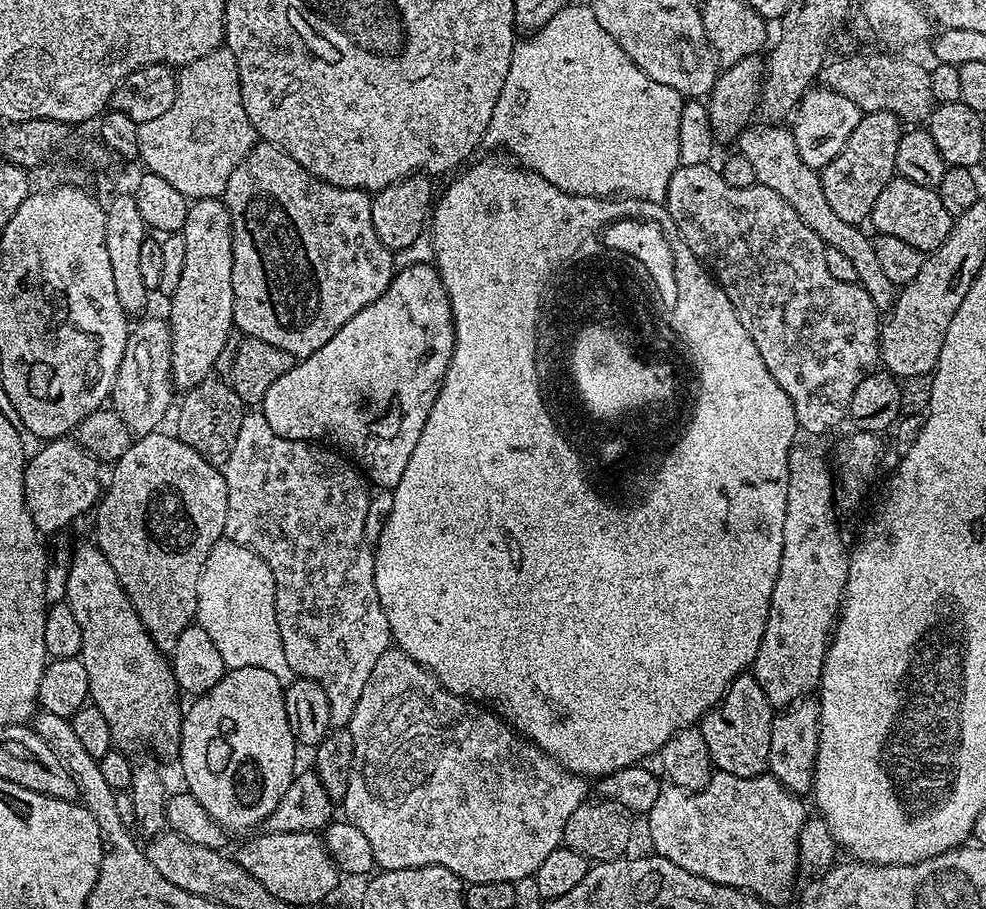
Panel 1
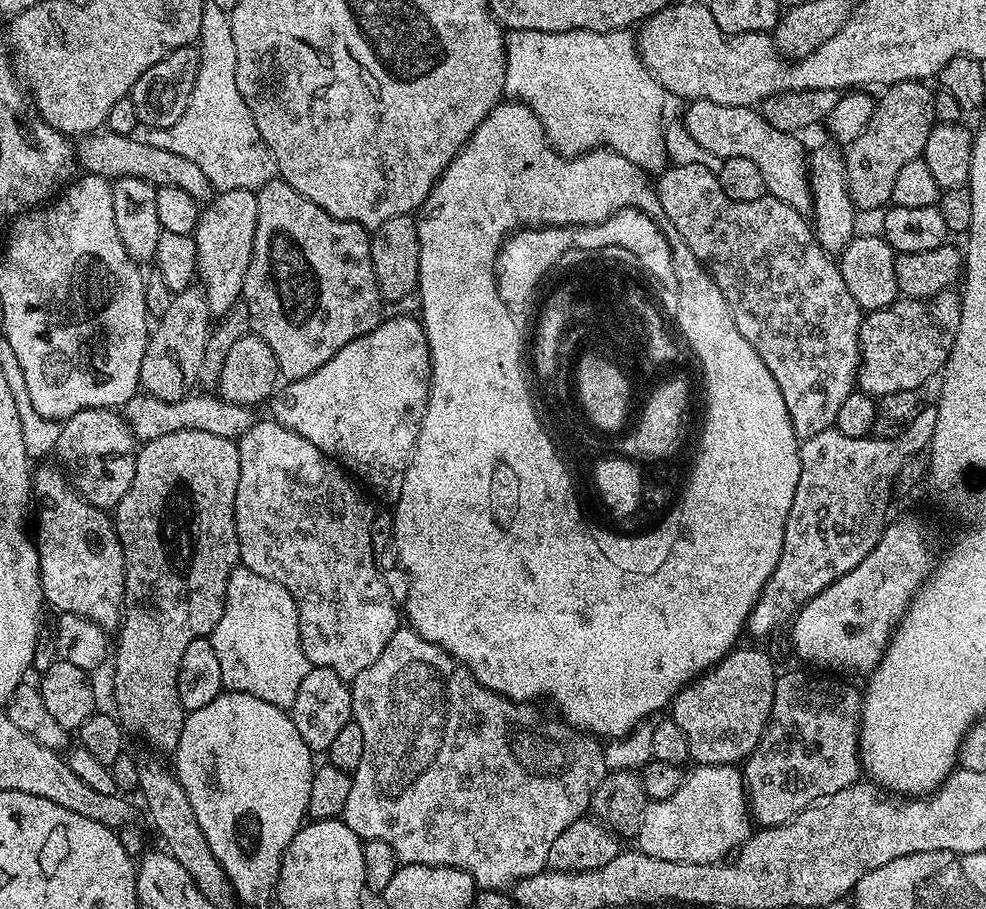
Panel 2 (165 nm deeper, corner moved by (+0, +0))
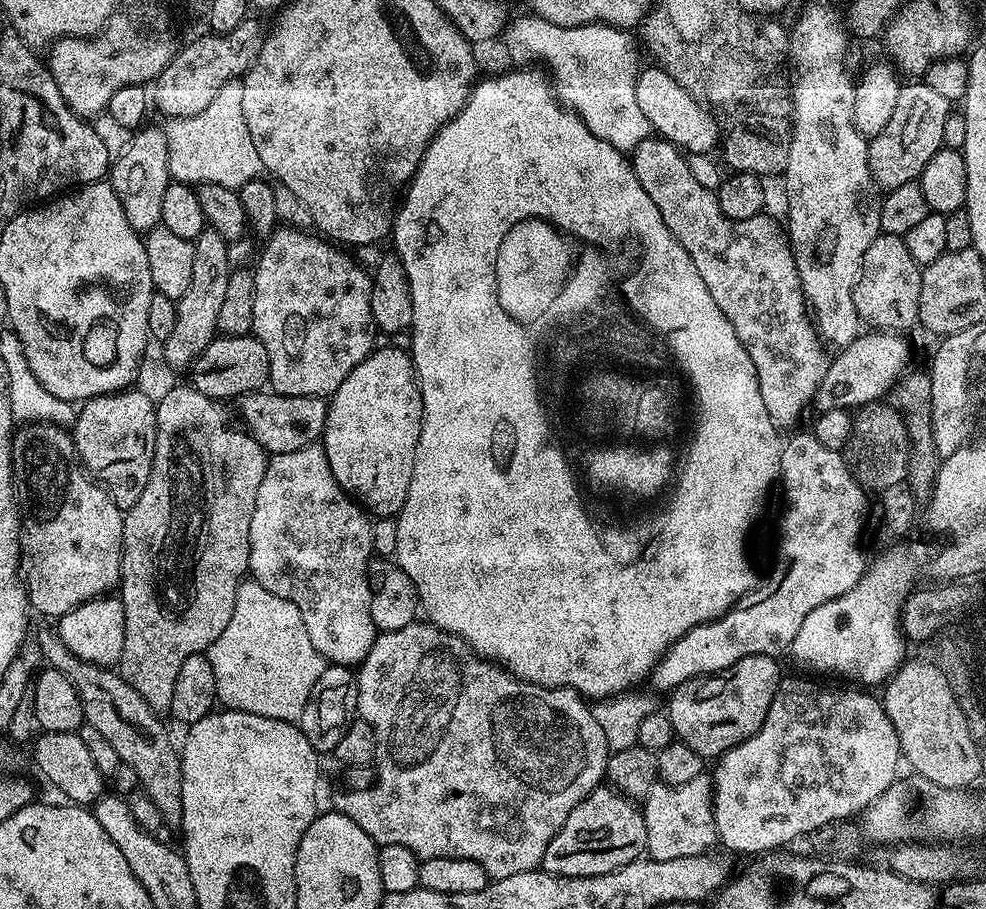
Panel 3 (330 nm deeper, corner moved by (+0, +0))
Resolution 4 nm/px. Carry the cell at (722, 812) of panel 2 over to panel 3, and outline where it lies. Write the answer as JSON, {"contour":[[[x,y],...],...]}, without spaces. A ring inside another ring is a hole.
{"contour":[[[705,774],[693,778],[682,786],[670,786],[657,782],[650,786],[650,794],[642,801],[642,811],[646,822],[646,849],[647,855],[654,860],[669,860],[670,858],[686,858],[687,856],[702,856],[709,851],[708,847],[717,843],[716,825],[712,819],[712,801],[714,780],[711,775]]]}

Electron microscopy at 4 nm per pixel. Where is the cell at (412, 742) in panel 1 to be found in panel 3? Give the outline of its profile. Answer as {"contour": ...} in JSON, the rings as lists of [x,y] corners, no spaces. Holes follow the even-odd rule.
{"contour":[[[413,622],[402,626],[402,630],[394,630],[393,632],[381,632],[376,637],[374,646],[370,650],[370,654],[366,654],[366,658],[361,660],[358,665],[358,675],[356,677],[356,685],[358,686],[358,706],[356,707],[359,719],[370,722],[370,726],[374,730],[374,738],[376,739],[376,759],[374,767],[376,770],[376,783],[370,790],[352,791],[352,798],[344,799],[342,804],[343,816],[349,816],[358,826],[362,826],[362,830],[366,830],[366,834],[377,846],[382,844],[393,844],[394,846],[406,846],[406,850],[413,852],[421,861],[430,858],[466,858],[478,862],[478,866],[482,866],[482,870],[486,870],[486,874],[492,880],[501,880],[502,878],[510,878],[510,874],[526,874],[527,872],[535,872],[543,865],[544,855],[546,854],[546,846],[550,846],[550,842],[554,838],[554,834],[558,834],[558,830],[562,830],[562,826],[566,822],[566,818],[570,818],[570,810],[574,810],[574,806],[578,806],[578,802],[582,802],[582,798],[586,798],[593,792],[595,788],[601,787],[602,781],[605,779],[608,770],[608,743],[606,742],[606,734],[602,734],[602,730],[598,727],[598,722],[594,722],[594,714],[591,707],[586,703],[585,697],[573,688],[544,688],[541,684],[531,684],[525,680],[519,680],[513,672],[506,668],[501,668],[499,664],[485,660],[483,656],[479,656],[474,649],[460,636],[450,634],[446,630],[436,627],[431,622]]]}

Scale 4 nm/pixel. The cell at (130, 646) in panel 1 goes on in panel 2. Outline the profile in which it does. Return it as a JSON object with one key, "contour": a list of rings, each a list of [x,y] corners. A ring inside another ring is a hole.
{"contour":[[[44,462],[37,468],[40,469],[32,472],[30,500],[34,505],[34,539],[45,601],[49,605],[52,603],[57,613],[78,614],[105,630],[119,629],[124,610],[124,547],[116,533],[113,517],[105,509],[96,508],[84,499],[59,467],[51,468],[48,462]]]}

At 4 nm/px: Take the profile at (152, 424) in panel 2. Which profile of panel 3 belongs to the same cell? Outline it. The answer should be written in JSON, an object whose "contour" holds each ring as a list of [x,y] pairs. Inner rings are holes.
{"contour":[[[261,390],[248,393],[239,404],[248,422],[247,431],[272,456],[302,450],[317,443],[324,435],[328,400],[323,396],[280,396],[271,390]]]}

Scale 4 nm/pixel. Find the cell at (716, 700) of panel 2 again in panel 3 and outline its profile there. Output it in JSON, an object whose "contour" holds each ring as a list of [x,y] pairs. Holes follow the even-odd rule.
{"contour":[[[747,656],[734,662],[734,666],[726,670],[712,676],[699,676],[688,680],[681,688],[673,688],[667,697],[666,711],[675,739],[681,740],[686,746],[690,746],[690,750],[705,758],[719,758],[734,746],[746,742],[746,738],[750,738],[764,725],[770,702],[774,702],[774,694],[782,679],[782,671],[776,663],[771,656]]]}

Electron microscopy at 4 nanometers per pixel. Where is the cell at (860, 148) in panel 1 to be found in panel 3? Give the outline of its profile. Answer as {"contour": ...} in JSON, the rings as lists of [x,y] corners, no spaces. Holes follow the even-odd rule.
{"contour":[[[923,82],[908,83],[901,87],[894,115],[882,129],[882,134],[868,140],[870,174],[884,190],[919,181],[922,170],[926,170],[926,162],[930,162],[936,151],[944,147],[942,126],[946,126],[946,118],[954,112],[953,101],[940,97],[935,90],[930,90],[930,86]]]}

